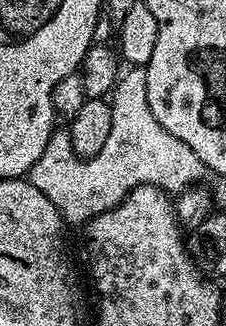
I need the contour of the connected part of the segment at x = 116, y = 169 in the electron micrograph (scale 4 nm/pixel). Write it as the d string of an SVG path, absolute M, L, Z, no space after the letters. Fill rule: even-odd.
M130 67L129 70L119 78L117 87L112 92L112 129L108 132L108 141L104 141L104 149L100 149L100 153L96 153L96 157L91 159L79 159L78 154L72 149L72 141L70 140L70 132L66 129L55 129L48 137L48 145L44 145L44 153L40 153L40 161L36 161L36 165L32 165L32 169L28 173L28 181L32 185L36 185L36 189L40 189L40 193L44 193L44 197L48 197L48 201L52 201L52 205L56 205L56 209L62 214L63 220L67 224L79 223L85 225L91 219L95 219L100 213L104 213L108 209L112 209L120 201L124 201L124 197L131 189L139 185L149 185L152 187L161 187L167 193L181 193L187 187L197 184L201 175L204 175L204 168L200 157L196 157L196 153L192 153L192 149L188 149L188 145L184 145L184 141L180 141L180 137L172 137L172 133L168 133L168 129L164 129L160 125L160 121L156 121L156 117L152 117L152 109L148 109L148 93L146 86L148 85L148 73L145 67Z

